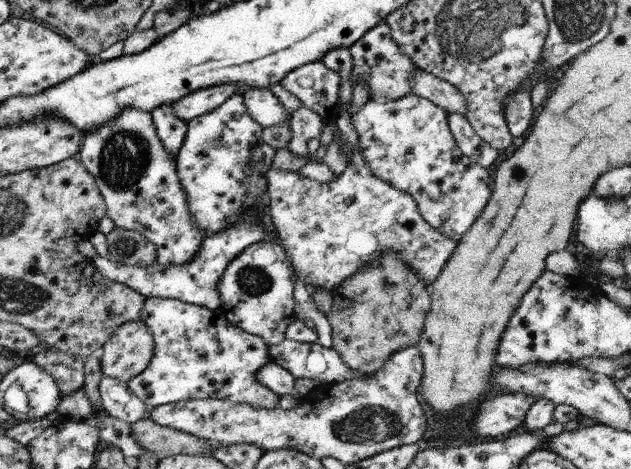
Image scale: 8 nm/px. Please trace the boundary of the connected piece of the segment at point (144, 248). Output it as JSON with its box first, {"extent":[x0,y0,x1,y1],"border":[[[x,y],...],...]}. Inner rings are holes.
{"extent":[107,227,157,267],"border":[[[114,227],[107,235],[110,259],[131,267],[147,267],[157,262],[157,248],[139,232]]]}

